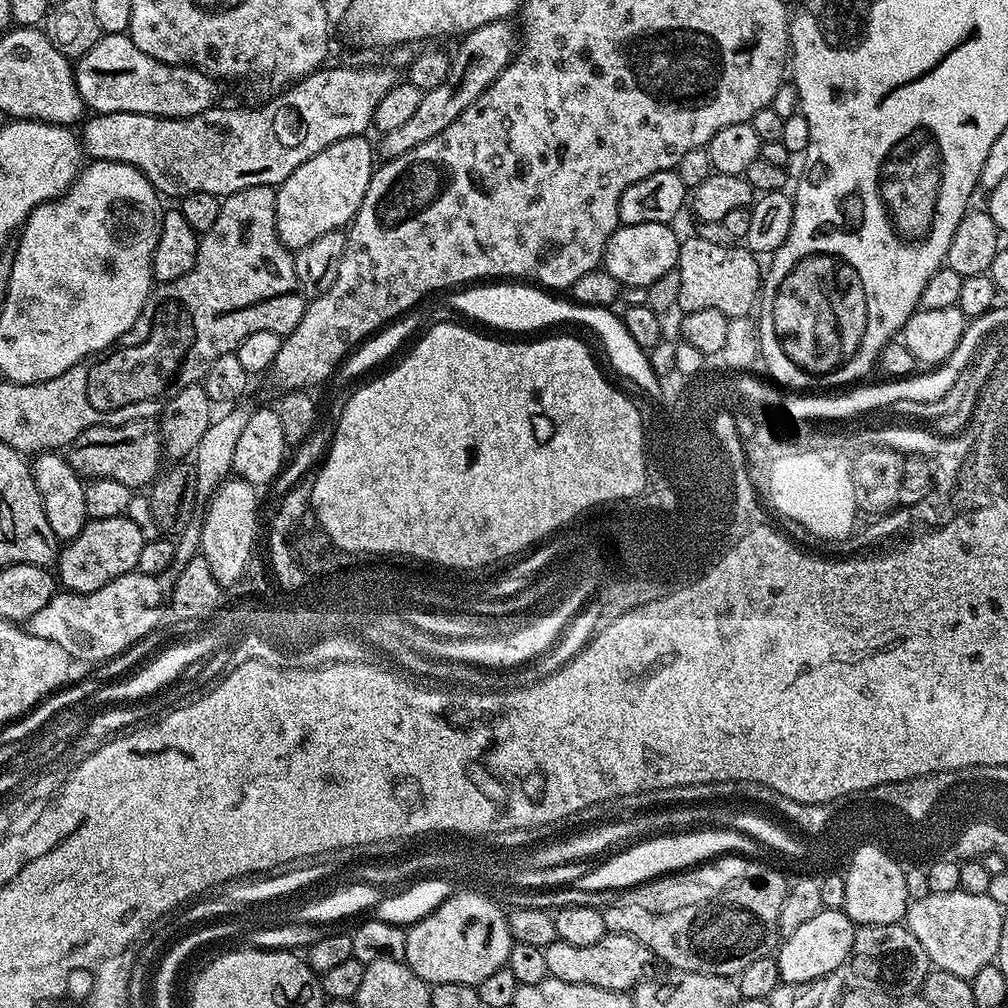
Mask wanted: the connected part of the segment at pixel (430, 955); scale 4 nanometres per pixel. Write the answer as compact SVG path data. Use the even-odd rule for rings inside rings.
M477 890L453 891L447 899L439 901L428 915L411 925L404 934L406 946L403 958L410 971L429 986L442 982L462 982L479 986L483 980L490 978L490 974L505 967L514 941L505 909L500 909L491 899L491 895L484 895Z

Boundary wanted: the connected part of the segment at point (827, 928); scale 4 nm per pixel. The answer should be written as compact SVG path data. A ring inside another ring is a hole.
M824 908L810 922L802 922L792 932L783 937L784 945L775 953L776 965L783 983L810 982L814 978L833 975L845 967L852 955L857 925L853 924L848 913L835 908Z

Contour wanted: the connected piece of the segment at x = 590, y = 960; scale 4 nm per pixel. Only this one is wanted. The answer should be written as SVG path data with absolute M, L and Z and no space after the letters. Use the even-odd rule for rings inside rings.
M608 932L598 938L594 946L570 946L570 942L558 938L543 949L546 954L546 970L551 979L571 984L589 984L611 992L627 993L635 988L645 979L644 971L648 963L654 960L652 951L627 932Z

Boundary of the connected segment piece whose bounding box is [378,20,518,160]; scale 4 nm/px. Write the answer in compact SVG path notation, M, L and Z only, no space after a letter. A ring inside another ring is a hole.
M495 20L467 33L459 41L460 49L451 57L451 68L444 84L424 92L422 102L418 102L418 111L399 130L390 130L379 137L378 152L384 160L398 158L414 150L414 146L422 146L422 142L430 142L430 138L442 134L442 130L446 130L462 110L466 110L492 85L518 48L517 29L515 32L510 25L508 20Z

